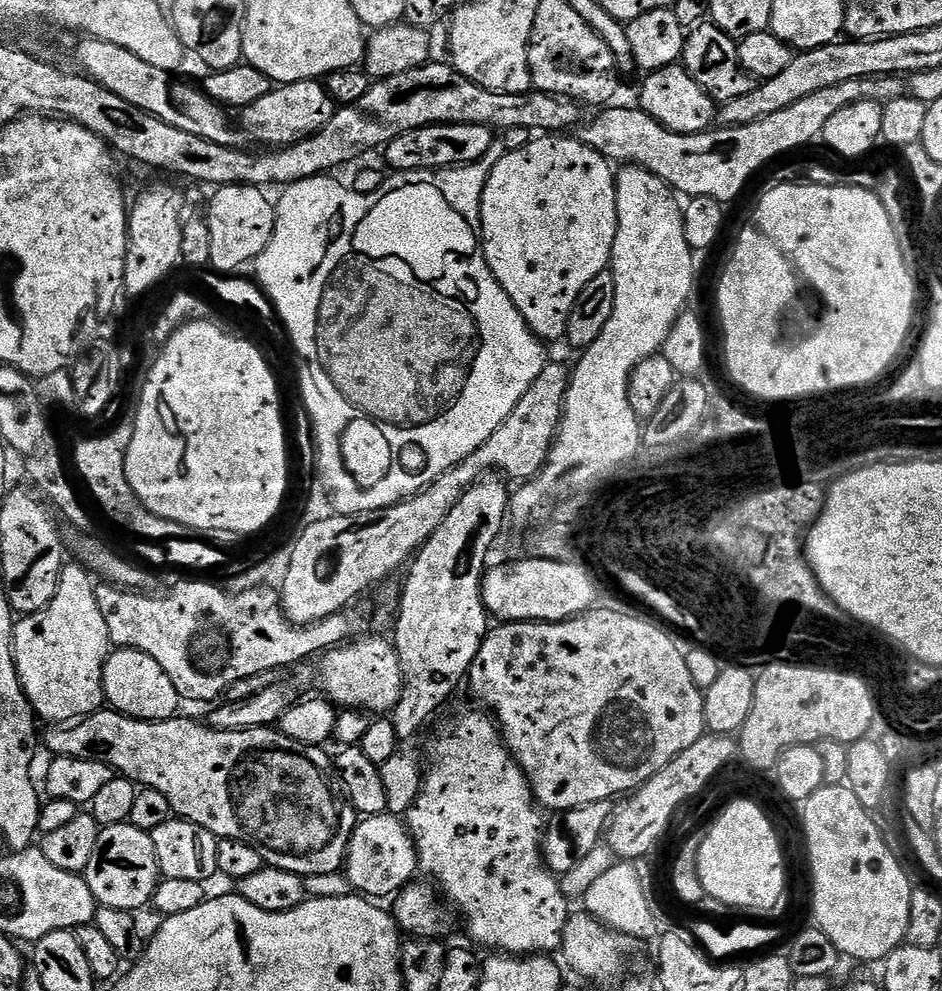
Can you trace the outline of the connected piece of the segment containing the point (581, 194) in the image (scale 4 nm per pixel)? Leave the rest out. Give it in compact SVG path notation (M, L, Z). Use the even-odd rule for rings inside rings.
M544 134L539 138L533 138L529 144L520 150L507 152L496 163L494 170L489 174L486 186L482 190L482 202L480 203L480 227L478 229L484 257L502 290L510 294L514 306L522 314L522 318L530 326L530 330L539 340L551 342L551 340L565 339L568 330L568 319L578 302L578 294L586 290L586 282L594 282L598 274L602 274L612 263L612 251L614 250L614 238L618 234L618 206L616 205L616 172L613 165L602 154L598 154L590 146L586 146L578 138L567 140L564 134Z

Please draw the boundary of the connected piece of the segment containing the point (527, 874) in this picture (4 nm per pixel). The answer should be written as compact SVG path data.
M468 712L465 714L465 716L458 717L457 720L454 721L453 724L449 726L449 728L444 728L441 730L440 733L437 734L436 741L434 741L433 744L430 745L428 748L428 764L426 760L426 771L423 773L422 776L422 791L420 795L417 796L415 804L413 804L412 807L409 808L406 813L406 831L416 849L416 859L418 861L419 871L421 873L425 872L425 874L428 876L433 876L433 878L432 877L428 878L431 878L438 885L439 891L442 893L443 899L445 901L447 901L448 899L450 903L456 904L457 910L460 911L462 915L468 916L464 920L464 928L466 931L468 931L469 938L473 940L473 942L471 941L473 945L481 944L481 946L484 948L492 948L488 950L495 950L497 953L507 954L510 956L552 954L555 953L557 949L561 947L561 944L563 942L563 932L567 926L567 922L570 917L570 909L568 910L568 907L570 907L570 901L568 897L564 895L563 890L560 889L560 882L557 873L549 870L547 864L544 863L544 853L542 851L542 837L546 831L546 820L543 820L543 818L540 817L540 815L542 815L541 809L537 807L537 805L534 803L532 788L528 784L527 778L525 778L524 776L524 771L521 770L520 763L518 763L517 760L514 757L512 757L511 752L509 752L508 745L504 743L503 735L495 719L493 719L491 715L485 714L485 716L483 716L483 714L480 712Z

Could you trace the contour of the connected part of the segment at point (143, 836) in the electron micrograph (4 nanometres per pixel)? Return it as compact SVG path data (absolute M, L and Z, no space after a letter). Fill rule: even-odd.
M127 822L101 827L98 846L94 846L90 866L86 866L82 875L99 907L127 912L149 907L156 893L156 885L162 879L151 835Z

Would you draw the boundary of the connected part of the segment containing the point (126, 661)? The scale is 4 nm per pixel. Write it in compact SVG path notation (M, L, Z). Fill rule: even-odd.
M116 648L104 663L104 699L115 711L135 720L170 720L177 715L182 697L166 670L150 654L133 648Z

